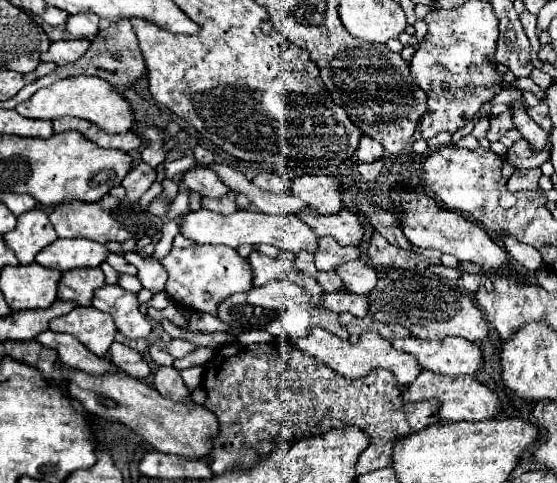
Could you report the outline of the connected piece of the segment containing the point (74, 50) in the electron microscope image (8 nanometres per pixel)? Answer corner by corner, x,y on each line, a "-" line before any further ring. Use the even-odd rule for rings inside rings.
73,39
73,41
55,41
51,43
49,51
41,55
41,61
53,61
57,65
69,65
75,63
79,57
85,55
85,51
89,49
89,41
87,39

